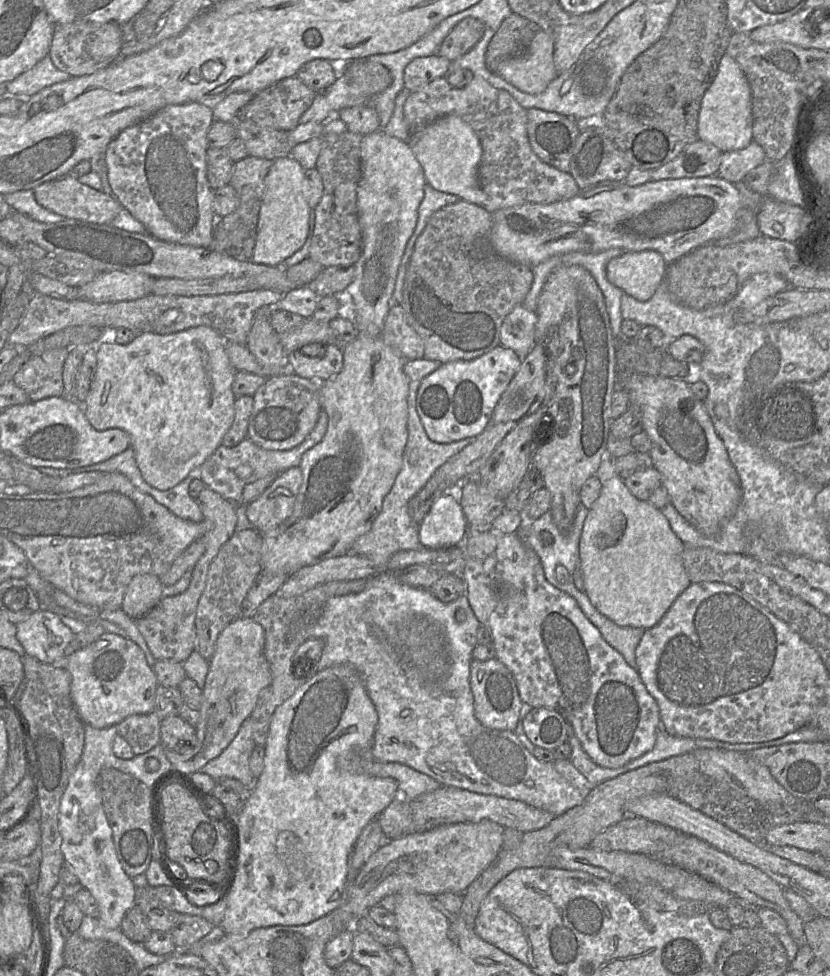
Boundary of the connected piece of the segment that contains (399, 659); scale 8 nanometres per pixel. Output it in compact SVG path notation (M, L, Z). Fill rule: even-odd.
M382 572L368 579L367 586L363 591L329 599L322 615L311 629L311 638L324 641L324 648L317 664L318 671L334 665L348 664L354 667L362 676L367 693L378 714L378 723L370 751L373 759L381 762L405 764L418 772L430 776L442 786L456 787L478 794L519 800L535 808L547 811L555 817L561 816L570 809L580 805L584 801L586 794L560 775L552 763L541 762L531 754L536 746L532 744L525 734L523 719L533 708L523 702L514 731L489 729L483 726L475 717L474 697L470 686L470 665L473 659L472 652L477 645L477 631L479 627L480 622L476 618L466 594L453 602L444 603L438 600L428 589L410 587L402 583L396 573Z

